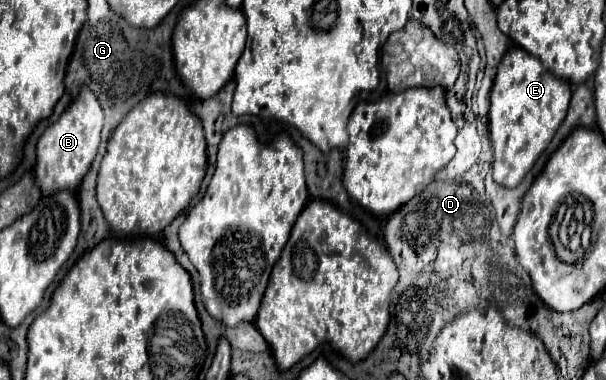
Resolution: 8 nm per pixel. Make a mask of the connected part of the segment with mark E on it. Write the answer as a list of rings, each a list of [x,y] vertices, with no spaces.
[[[513,46],[505,52],[497,66],[495,84],[491,90],[489,108],[489,136],[493,144],[493,178],[505,188],[517,186],[533,168],[535,160],[553,140],[563,122],[571,102],[571,82],[549,74],[539,60],[525,54],[523,48]]]

